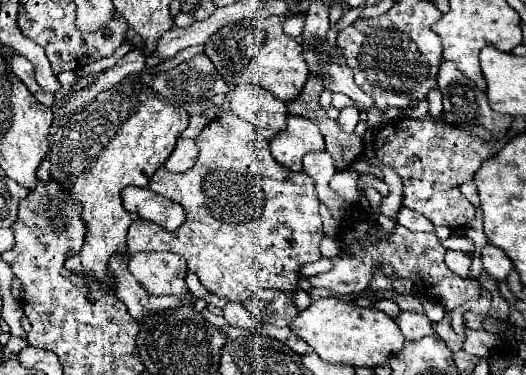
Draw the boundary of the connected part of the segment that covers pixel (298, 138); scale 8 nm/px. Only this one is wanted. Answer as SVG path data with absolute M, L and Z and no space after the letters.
M289 116L289 128L277 132L277 136L271 140L271 154L273 158L289 168L299 172L303 168L301 158L305 152L323 150L323 136L319 128L301 116Z

